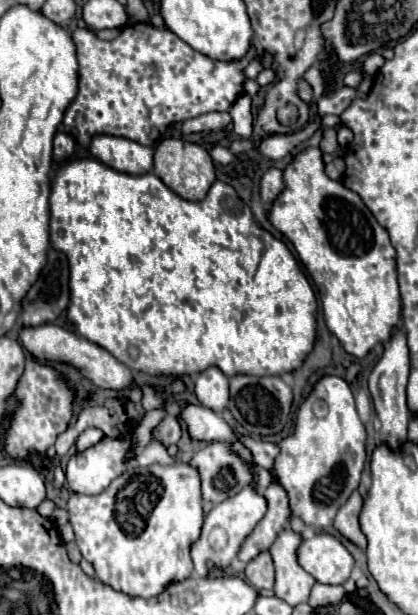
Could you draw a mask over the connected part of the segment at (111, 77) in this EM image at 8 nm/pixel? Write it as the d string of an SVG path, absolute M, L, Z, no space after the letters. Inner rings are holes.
M126 24L118 38L106 42L92 30L76 28L72 32L78 58L78 94L64 114L64 132L72 136L80 146L88 146L96 134L110 134L134 140L142 146L154 146L166 132L168 124L184 122L208 112L226 112L234 100L242 94L244 68L256 56L252 48L246 58L238 62L216 62L190 48L170 30L160 30L152 24Z

